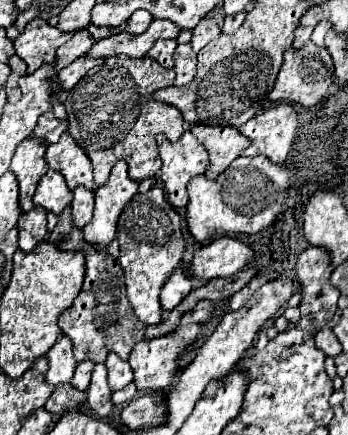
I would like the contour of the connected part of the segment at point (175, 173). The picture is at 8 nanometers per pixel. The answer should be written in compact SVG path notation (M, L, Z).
M187 130L179 142L169 142L165 136L157 136L157 150L163 162L161 180L169 202L175 208L187 206L187 182L203 174L209 160L205 148Z

